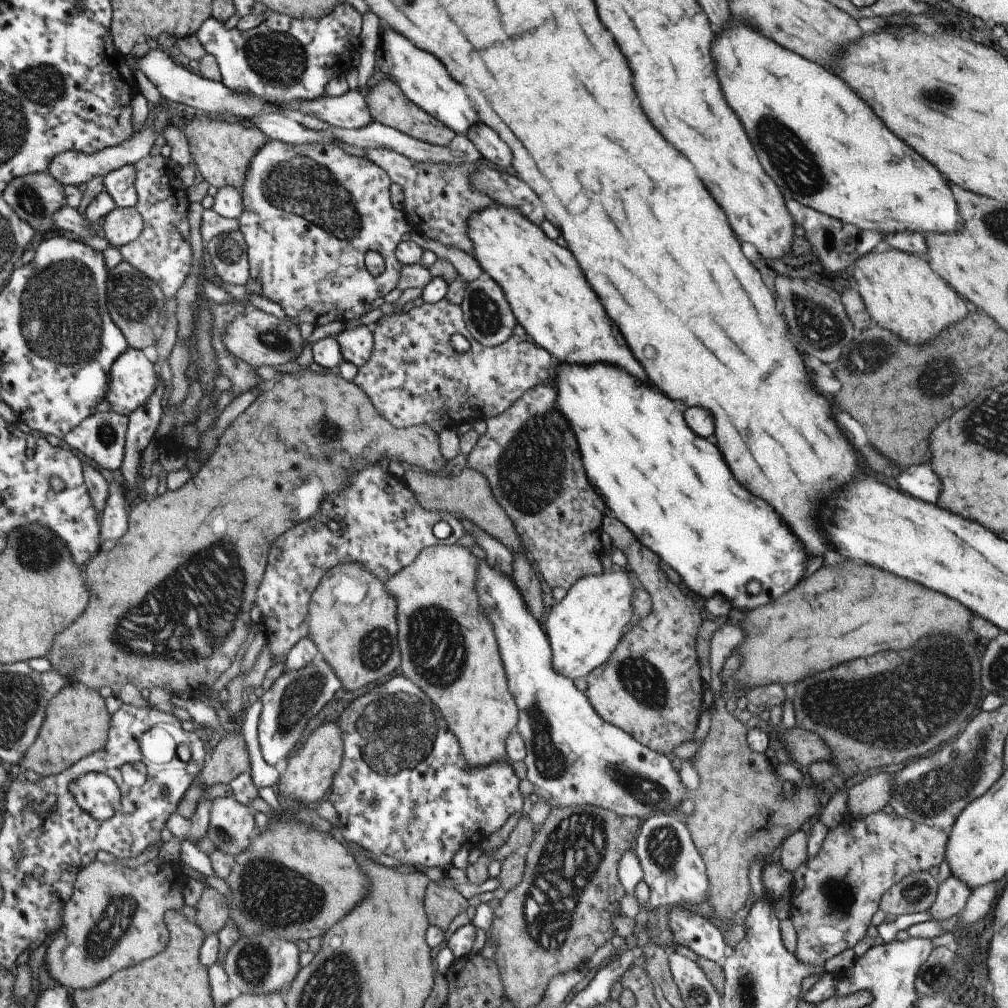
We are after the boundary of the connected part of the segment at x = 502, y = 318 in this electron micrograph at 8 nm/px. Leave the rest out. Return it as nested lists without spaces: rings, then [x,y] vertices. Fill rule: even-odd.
[[[482,273],[479,279],[467,284],[464,300],[460,306],[468,332],[474,340],[485,347],[502,344],[512,334],[512,328],[518,323],[502,287],[486,273]]]

